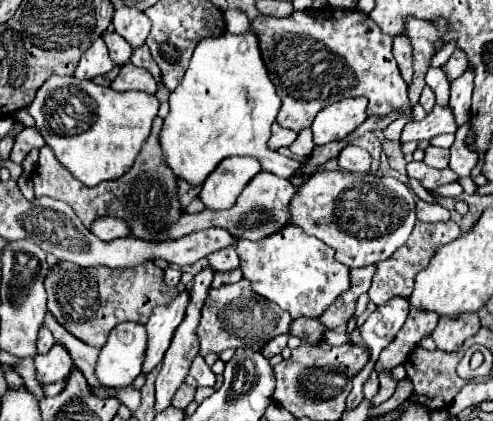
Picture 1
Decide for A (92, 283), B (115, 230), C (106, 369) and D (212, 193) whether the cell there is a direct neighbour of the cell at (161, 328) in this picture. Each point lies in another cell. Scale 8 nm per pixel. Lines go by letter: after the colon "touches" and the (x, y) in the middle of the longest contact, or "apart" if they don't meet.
A: touches (162, 304)
B: apart
C: touches (145, 347)
D: apart

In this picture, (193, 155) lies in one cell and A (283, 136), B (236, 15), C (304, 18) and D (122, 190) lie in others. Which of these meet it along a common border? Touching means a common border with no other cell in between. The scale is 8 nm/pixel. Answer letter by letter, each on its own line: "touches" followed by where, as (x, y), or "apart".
A: touches (269, 137)
B: touches (237, 32)
C: touches (268, 71)
D: touches (164, 154)

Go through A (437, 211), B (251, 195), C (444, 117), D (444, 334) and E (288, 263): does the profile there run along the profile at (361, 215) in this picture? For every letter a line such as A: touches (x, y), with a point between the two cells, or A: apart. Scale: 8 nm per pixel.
A: touches (415, 212)
B: touches (288, 205)
C: apart
D: apart
E: touches (322, 241)

